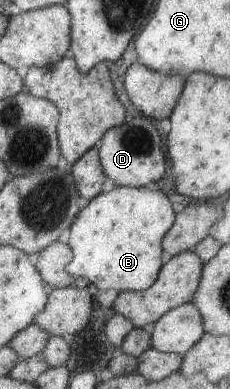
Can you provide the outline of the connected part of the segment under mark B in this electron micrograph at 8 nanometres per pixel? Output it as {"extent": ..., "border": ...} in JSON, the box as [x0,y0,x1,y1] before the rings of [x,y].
{"extent":[65,187,175,291],"border":[[[114,187],[109,192],[97,194],[88,204],[78,211],[74,222],[70,225],[67,245],[72,251],[72,258],[65,266],[70,276],[86,278],[93,290],[108,289],[119,291],[146,290],[157,277],[162,262],[161,240],[164,233],[172,226],[175,212],[169,198],[160,191],[149,187]]]}

